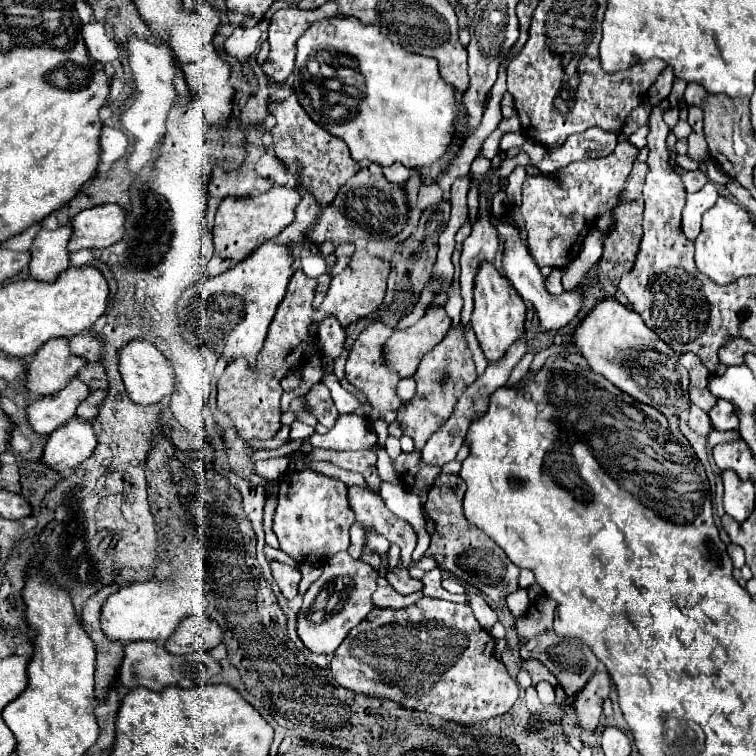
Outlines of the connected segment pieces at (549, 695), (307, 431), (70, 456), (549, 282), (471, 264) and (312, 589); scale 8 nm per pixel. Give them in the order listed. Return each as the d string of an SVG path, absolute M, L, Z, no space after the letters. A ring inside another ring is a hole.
M539 682L539 684L537 684L537 694L539 694L539 700L541 700L545 706L555 702L555 690L553 690L551 684L547 684L547 682Z
M293 422L291 424L291 440L307 440L307 438L311 438L315 434L315 430L311 428L311 426L307 426L307 424L301 424L301 422Z
M73 416L69 424L57 428L57 432L49 436L45 444L43 462L57 472L65 472L93 456L95 446L97 432L93 428L93 422Z
M553 270L549 274L549 278L545 280L545 286L551 294L561 294L563 292L563 286L561 286L561 272L559 270Z
M497 178L481 184L481 212L479 220L473 226L471 236L463 242L461 250L461 274L459 274L459 286L463 296L463 310L461 310L461 326L467 326L473 312L473 288L475 288L475 276L481 264L493 262L497 252L497 230L489 222L489 202L485 200L485 190L489 186L497 186Z
M349 554L331 556L323 574L309 586L303 596L303 606L297 616L297 632L303 644L317 654L333 654L337 646L345 640L351 628L367 618L373 610L371 594L377 588L377 570L363 560L353 560Z

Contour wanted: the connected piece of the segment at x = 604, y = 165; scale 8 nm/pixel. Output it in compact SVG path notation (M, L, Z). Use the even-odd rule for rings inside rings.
M623 140L617 148L597 160L573 162L553 176L527 176L523 182L521 214L527 230L527 248L539 268L567 268L581 252L583 240L595 218L613 210L625 190L625 180L639 150Z

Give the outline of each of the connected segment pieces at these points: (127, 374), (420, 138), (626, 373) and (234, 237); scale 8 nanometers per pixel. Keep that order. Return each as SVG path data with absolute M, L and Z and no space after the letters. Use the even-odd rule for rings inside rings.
M133 340L119 352L119 364L121 364L121 376L127 388L127 394L133 402L149 406L161 402L161 398L171 396L175 392L175 368L165 358L161 350L157 350L151 342L145 340Z
M325 18L313 22L297 40L297 64L293 72L295 86L321 84L319 76L311 76L311 64L317 64L317 54L321 50L337 50L357 62L357 68L365 78L365 98L359 100L357 112L345 120L323 116L319 102L301 88L299 102L319 126L329 128L329 134L347 144L355 162L375 162L383 168L399 162L407 168L421 170L433 166L447 152L457 132L457 104L455 88L441 80L437 60L407 52L403 46L391 42L375 24L361 26L353 18Z
M611 298L599 302L591 314L583 318L573 334L573 340L593 372L605 376L637 402L657 408L665 418L671 418L675 408L689 408L689 374L687 368L679 364L679 354L673 352L657 334L653 334L639 314L625 308L617 300ZM651 352L661 356L651 356Z
M271 188L269 192L259 196L225 198L215 214L215 228L213 228L215 254L229 258L233 262L241 262L257 246L277 236L285 226L289 226L295 220L295 208L299 202L301 202L301 194L299 190L293 188Z

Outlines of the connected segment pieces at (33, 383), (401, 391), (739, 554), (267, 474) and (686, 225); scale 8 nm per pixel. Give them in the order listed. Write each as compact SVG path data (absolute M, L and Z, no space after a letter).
M53 338L39 348L35 358L29 362L27 390L37 396L53 394L69 384L71 378L85 366L85 358L75 356L69 350L69 340Z
M403 378L403 380L399 382L397 396L399 396L401 400L411 400L413 394L415 394L415 380L413 380L413 378L407 378L407 380Z
M729 544L729 546L727 546L727 554L729 554L733 566L735 566L737 570L741 570L741 566L745 564L745 554L743 554L743 550L741 550L739 546L735 546L735 544Z
M279 457L267 460L259 460L254 464L254 470L268 481L277 481L286 471L286 468L293 462L289 457Z
M707 182L699 192L687 194L687 204L683 210L683 232L689 240L695 240L701 232L703 214L717 202L719 190L713 182Z

